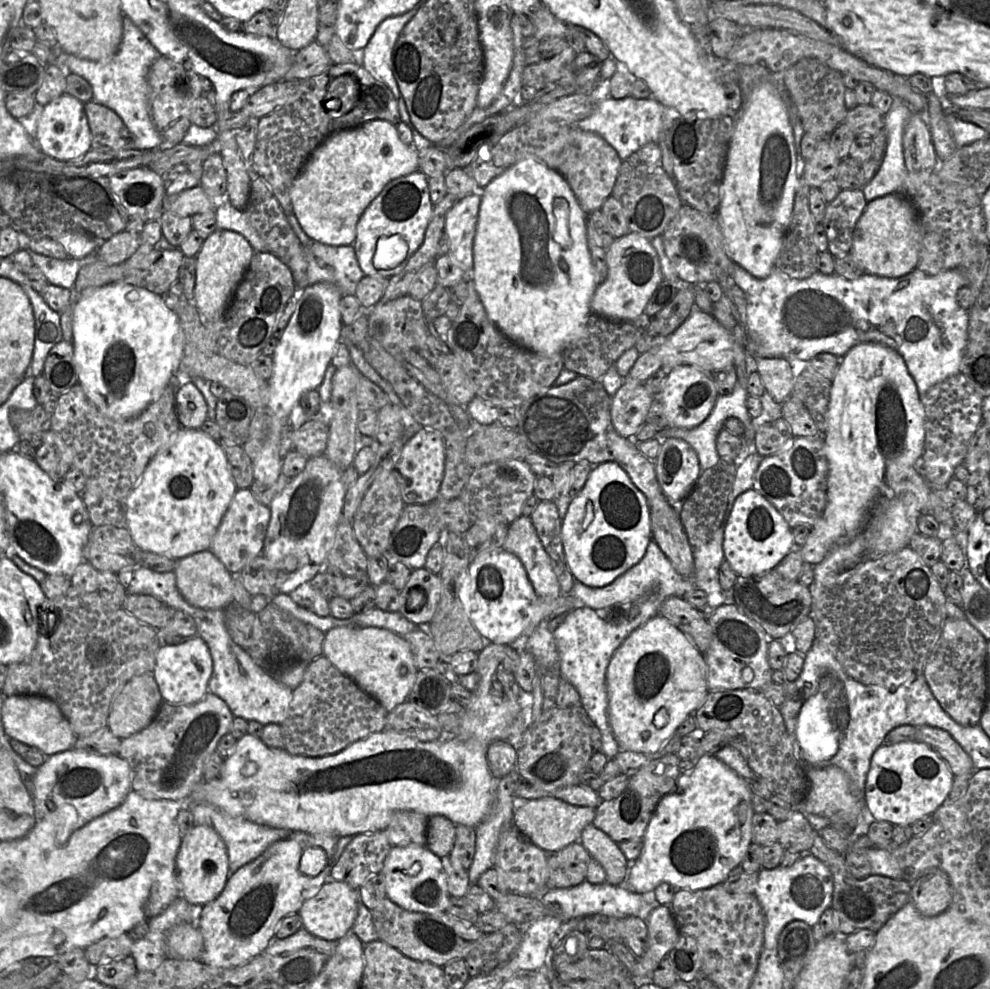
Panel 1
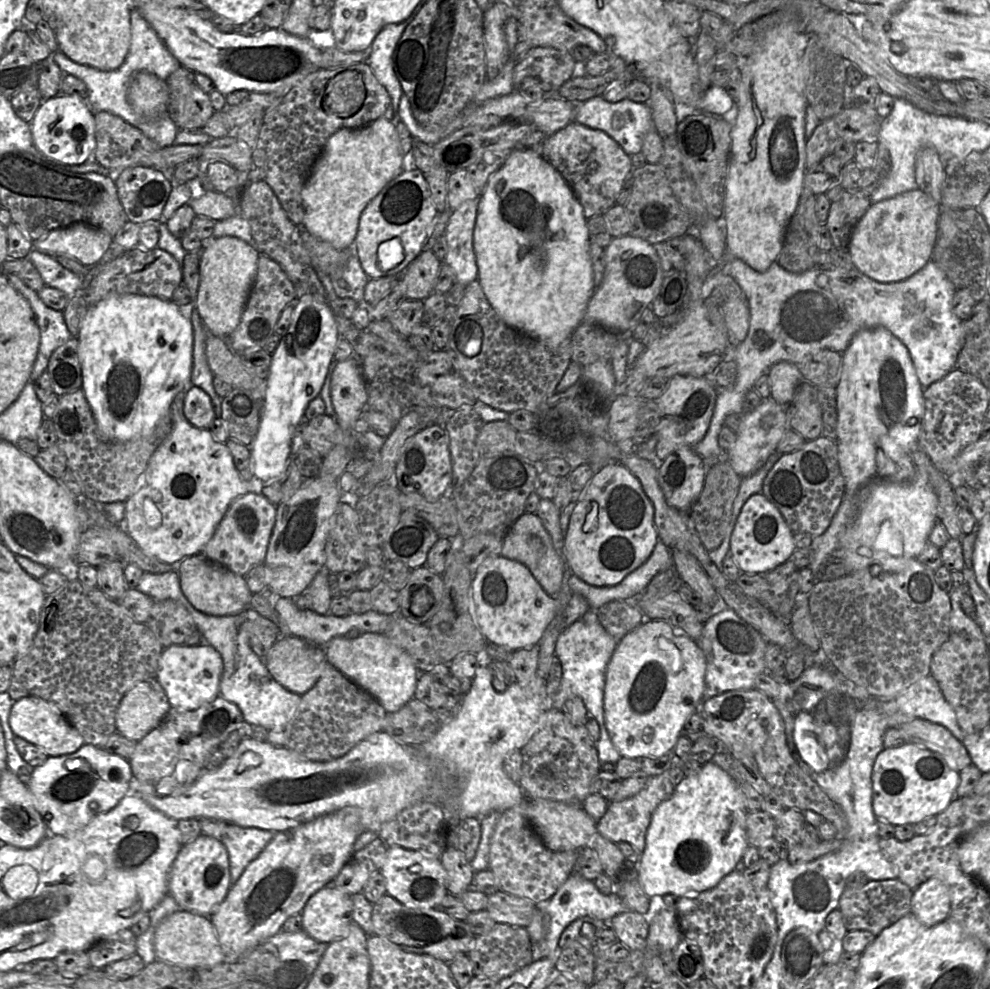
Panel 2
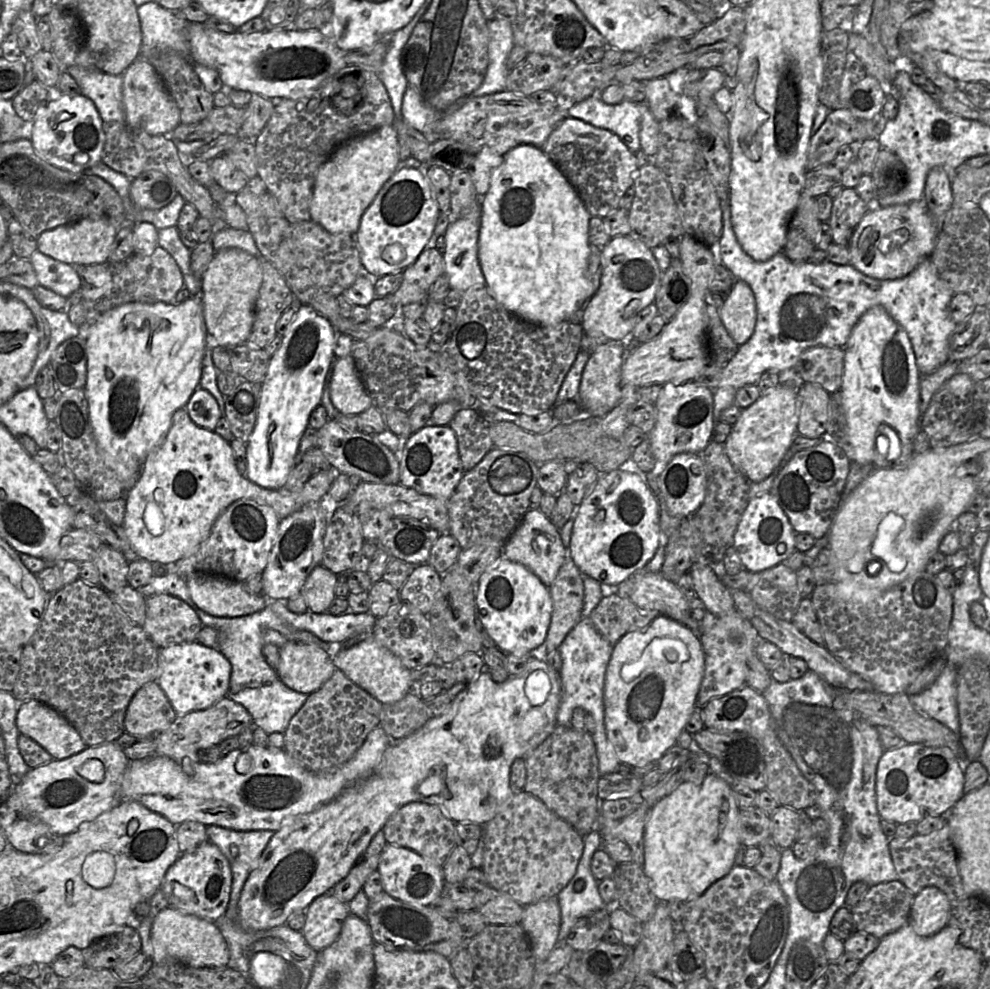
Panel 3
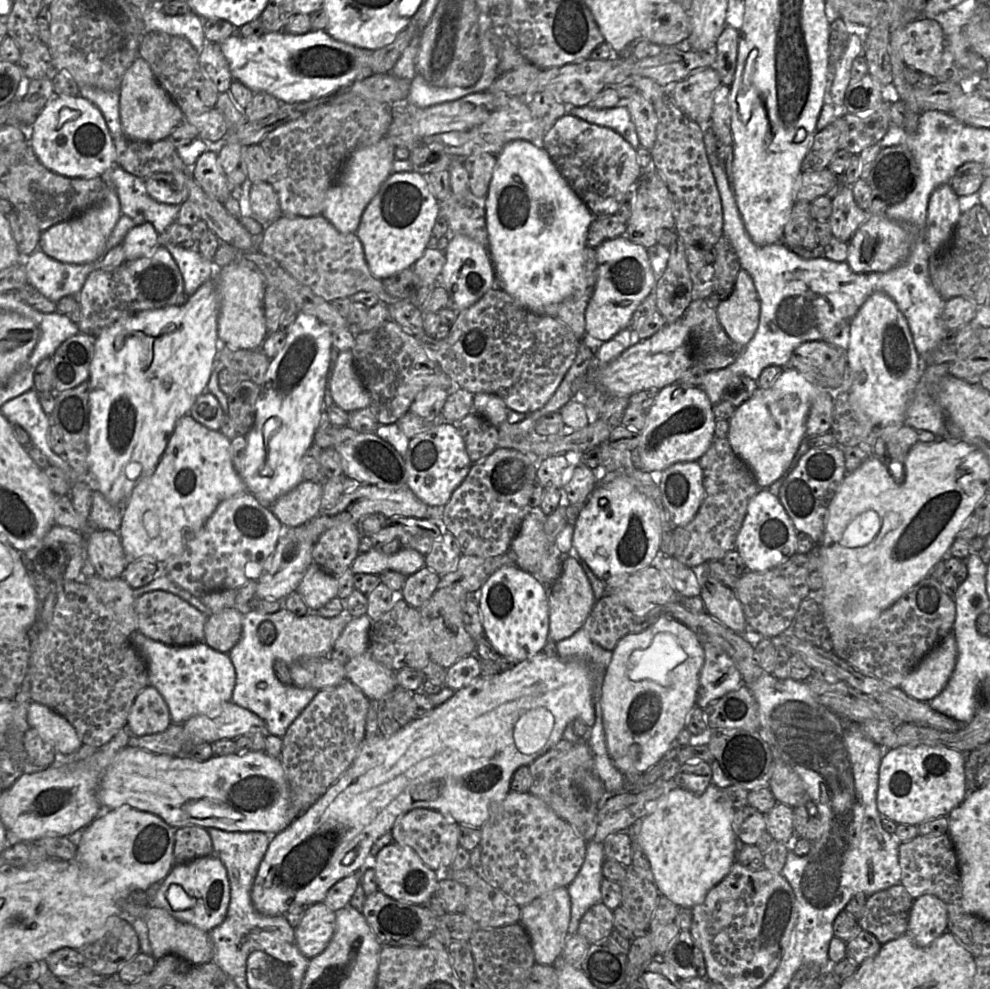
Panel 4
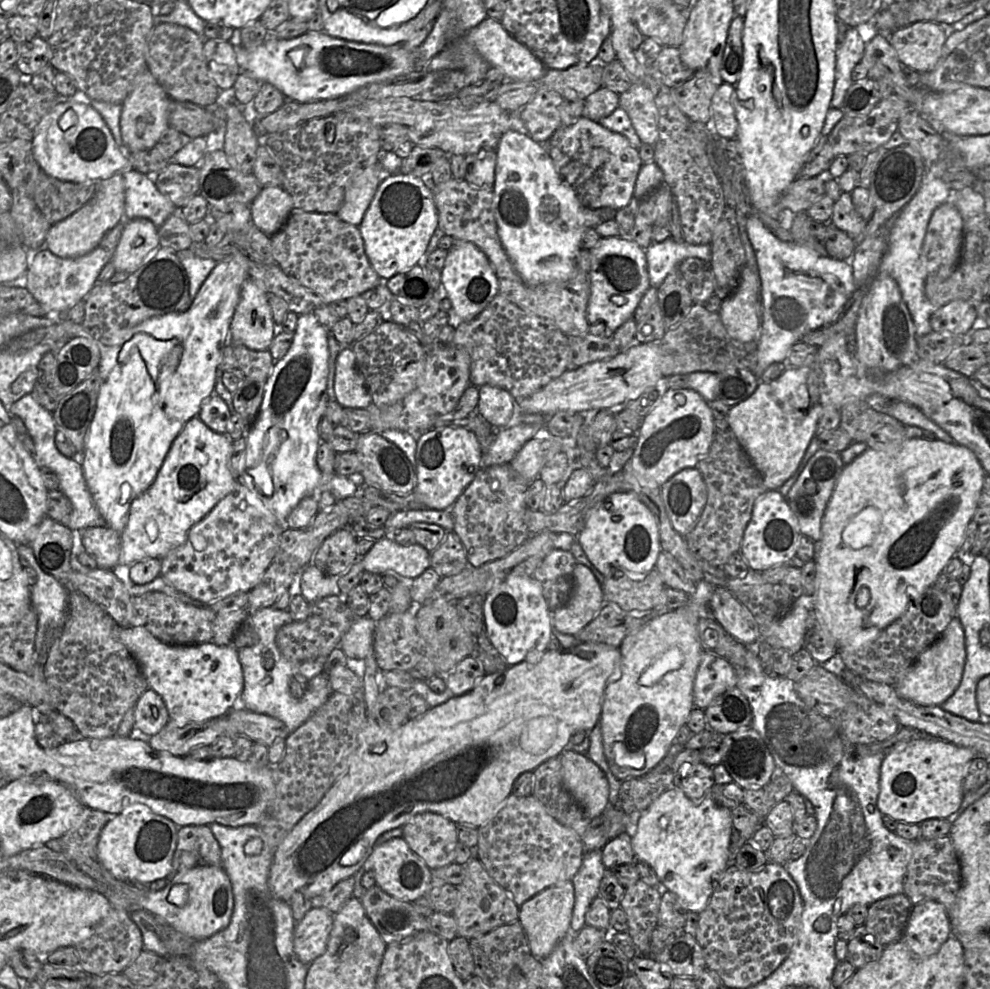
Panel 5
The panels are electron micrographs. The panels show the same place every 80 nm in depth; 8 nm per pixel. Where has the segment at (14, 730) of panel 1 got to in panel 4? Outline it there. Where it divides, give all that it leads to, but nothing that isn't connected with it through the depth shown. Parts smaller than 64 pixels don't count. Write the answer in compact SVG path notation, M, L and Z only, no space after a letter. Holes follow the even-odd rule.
M33 701L30 703L27 711L27 722L30 728L37 730L39 735L52 745L58 756L71 755L83 745L75 728L67 719L44 704Z

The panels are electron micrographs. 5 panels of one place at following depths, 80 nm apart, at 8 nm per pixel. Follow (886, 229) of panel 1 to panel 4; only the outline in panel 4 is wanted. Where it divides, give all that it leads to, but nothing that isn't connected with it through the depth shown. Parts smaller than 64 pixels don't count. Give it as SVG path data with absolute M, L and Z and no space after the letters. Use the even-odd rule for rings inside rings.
M870 215L848 241L846 262L855 273L886 272L902 263L909 255L916 238L923 237L924 229L910 229L906 225L889 219L885 215Z

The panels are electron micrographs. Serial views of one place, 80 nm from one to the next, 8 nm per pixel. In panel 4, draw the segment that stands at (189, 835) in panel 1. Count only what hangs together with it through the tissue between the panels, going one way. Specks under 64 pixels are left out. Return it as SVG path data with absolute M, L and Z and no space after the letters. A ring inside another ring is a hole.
M210 854L190 862L174 864L160 883L153 907L163 908L177 920L209 933L224 921L230 897L227 870L215 854Z

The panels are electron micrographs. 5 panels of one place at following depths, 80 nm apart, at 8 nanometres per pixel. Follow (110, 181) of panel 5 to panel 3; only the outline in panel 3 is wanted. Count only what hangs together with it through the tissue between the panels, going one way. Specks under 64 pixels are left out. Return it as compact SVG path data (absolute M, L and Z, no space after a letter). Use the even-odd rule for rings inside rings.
M107 217L85 218L44 231L37 238L37 250L71 265L93 265L108 261L111 245L118 229Z

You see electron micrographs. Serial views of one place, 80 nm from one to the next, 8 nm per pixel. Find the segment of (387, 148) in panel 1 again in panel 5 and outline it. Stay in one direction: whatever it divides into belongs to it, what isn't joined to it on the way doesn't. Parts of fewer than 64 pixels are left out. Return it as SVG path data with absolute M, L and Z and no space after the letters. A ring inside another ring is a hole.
M379 162L364 167L346 190L344 201L337 216L350 224L359 226L381 181L389 175Z

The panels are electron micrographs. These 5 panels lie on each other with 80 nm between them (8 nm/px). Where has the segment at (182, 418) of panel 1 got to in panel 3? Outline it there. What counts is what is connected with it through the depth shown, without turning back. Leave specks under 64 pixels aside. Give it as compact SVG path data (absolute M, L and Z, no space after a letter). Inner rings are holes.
M198 387L185 407L196 425L214 431L221 413L216 399L207 390Z

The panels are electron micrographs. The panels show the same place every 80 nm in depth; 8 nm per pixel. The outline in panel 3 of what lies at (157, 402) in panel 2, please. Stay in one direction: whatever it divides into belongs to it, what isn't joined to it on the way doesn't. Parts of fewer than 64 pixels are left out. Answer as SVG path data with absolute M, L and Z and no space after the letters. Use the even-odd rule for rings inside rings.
M192 296L192 298L181 304L164 302L126 303L109 310L88 328L88 336L86 338L87 380L84 390L89 404L90 421L105 463L116 473L120 482L124 484L125 496L122 498L125 498L125 501L128 492L136 485L141 476L146 457L167 434L172 423L173 414L179 408L185 407L193 392L200 387L199 381L206 349L206 336L206 324L199 296Z

